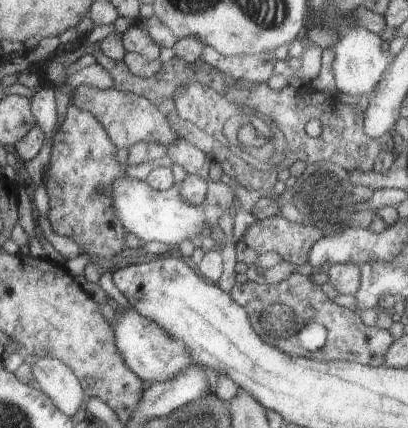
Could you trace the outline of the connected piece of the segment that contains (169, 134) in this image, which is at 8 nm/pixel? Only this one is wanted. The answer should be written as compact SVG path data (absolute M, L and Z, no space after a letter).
M90 83L73 89L70 104L94 113L104 128L107 129L110 139L119 148L129 148L141 141L168 145L178 138L175 129L170 124L170 116L147 97L138 94L123 92L115 88L99 90Z

